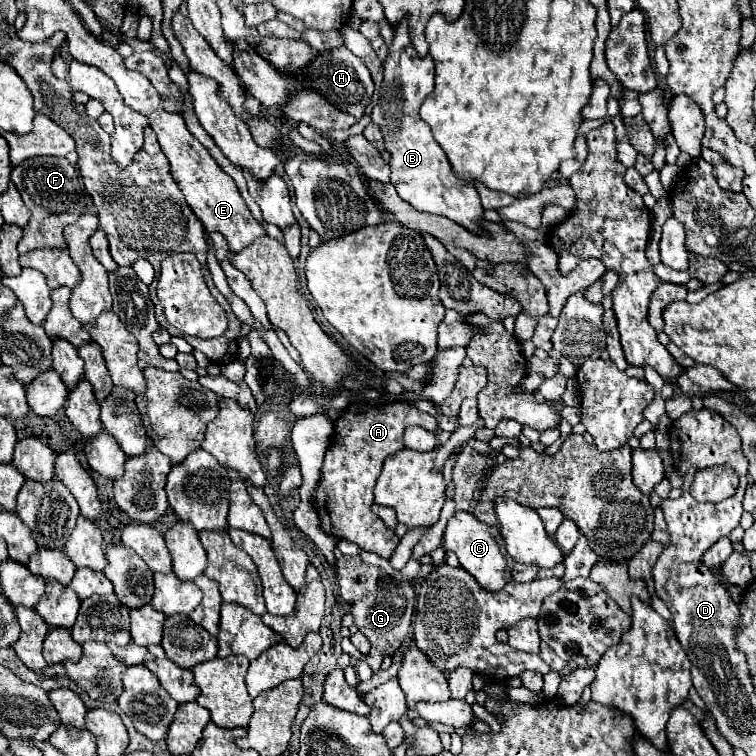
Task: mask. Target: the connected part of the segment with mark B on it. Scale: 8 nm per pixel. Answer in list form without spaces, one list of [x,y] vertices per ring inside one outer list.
[[[402,19],[394,27],[388,57],[384,61],[384,83],[380,87],[380,103],[372,111],[372,121],[380,125],[384,133],[386,149],[392,153],[390,159],[390,183],[396,187],[402,199],[406,199],[418,211],[444,215],[466,229],[480,233],[482,205],[474,185],[464,183],[448,163],[444,149],[434,139],[430,127],[420,119],[420,103],[432,93],[434,87],[434,63],[432,57],[420,57],[410,43],[408,21]]]

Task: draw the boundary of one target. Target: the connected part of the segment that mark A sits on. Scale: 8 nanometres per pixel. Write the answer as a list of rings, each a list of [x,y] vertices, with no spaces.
[[[356,401],[340,413],[338,421],[334,423],[334,435],[324,457],[324,475],[318,481],[312,501],[320,517],[320,529],[326,535],[346,539],[350,543],[356,543],[364,551],[372,551],[390,559],[400,539],[392,529],[384,525],[384,521],[370,511],[370,505],[374,503],[372,489],[380,475],[382,461],[388,455],[404,449],[404,443],[400,443],[400,439],[404,435],[404,429],[410,425],[420,425],[432,433],[438,431],[436,417],[418,411],[412,403],[406,401],[380,405]]]

